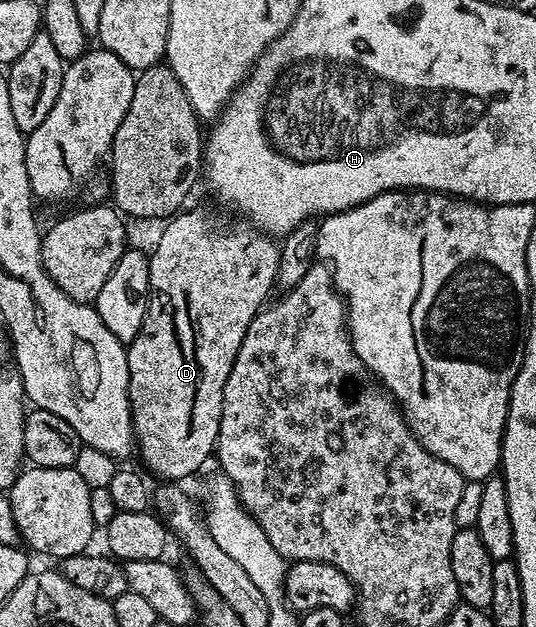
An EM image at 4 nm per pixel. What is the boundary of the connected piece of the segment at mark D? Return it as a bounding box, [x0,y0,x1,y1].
[126,211,280,482]

